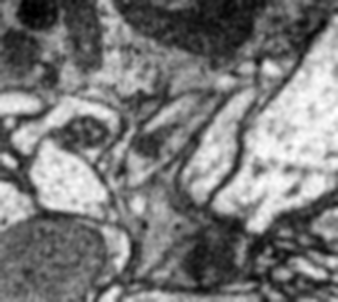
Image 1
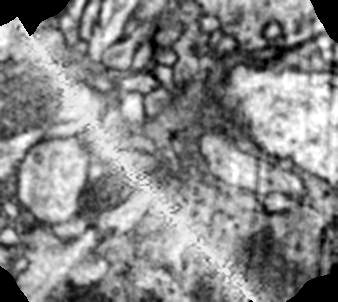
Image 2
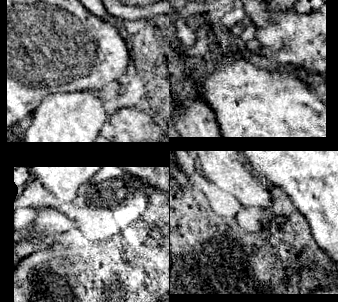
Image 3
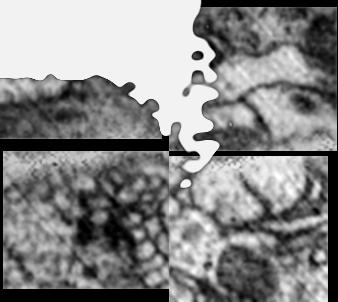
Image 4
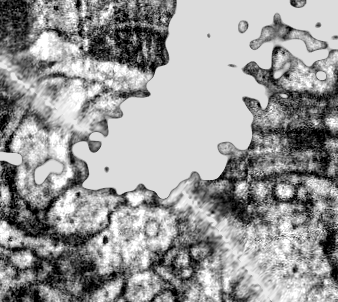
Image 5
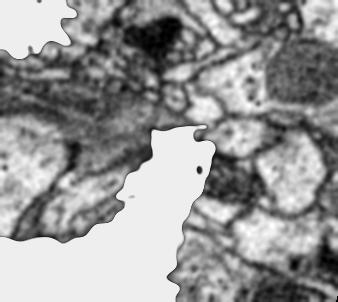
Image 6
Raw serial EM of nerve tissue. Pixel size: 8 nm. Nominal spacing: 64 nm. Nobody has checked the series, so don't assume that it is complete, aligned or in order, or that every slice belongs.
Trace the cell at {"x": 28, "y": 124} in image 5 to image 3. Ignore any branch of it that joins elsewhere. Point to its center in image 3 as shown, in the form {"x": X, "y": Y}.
{"x": 65, "y": 125}

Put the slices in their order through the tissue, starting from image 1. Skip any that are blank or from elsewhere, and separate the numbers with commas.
1, 3, 2, 6, 4, 5

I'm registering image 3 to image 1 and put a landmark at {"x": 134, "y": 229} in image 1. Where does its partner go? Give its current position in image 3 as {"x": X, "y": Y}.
{"x": 130, "y": 68}

